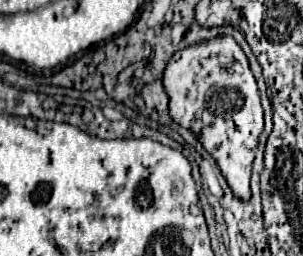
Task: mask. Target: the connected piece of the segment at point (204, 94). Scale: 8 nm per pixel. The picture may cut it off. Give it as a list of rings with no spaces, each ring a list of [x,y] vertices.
[[[220,35],[214,39],[192,43],[184,49],[176,51],[164,71],[164,89],[170,97],[170,105],[168,105],[170,115],[178,125],[190,127],[196,113],[202,115],[204,129],[200,135],[200,143],[216,159],[216,163],[218,163],[222,175],[226,177],[230,189],[234,191],[234,195],[238,199],[248,201],[250,199],[250,171],[252,171],[252,161],[256,155],[258,137],[264,129],[264,115],[262,115],[262,103],[260,103],[260,91],[258,91],[256,79],[250,71],[248,57],[240,49],[240,45],[234,41],[234,37]]]

